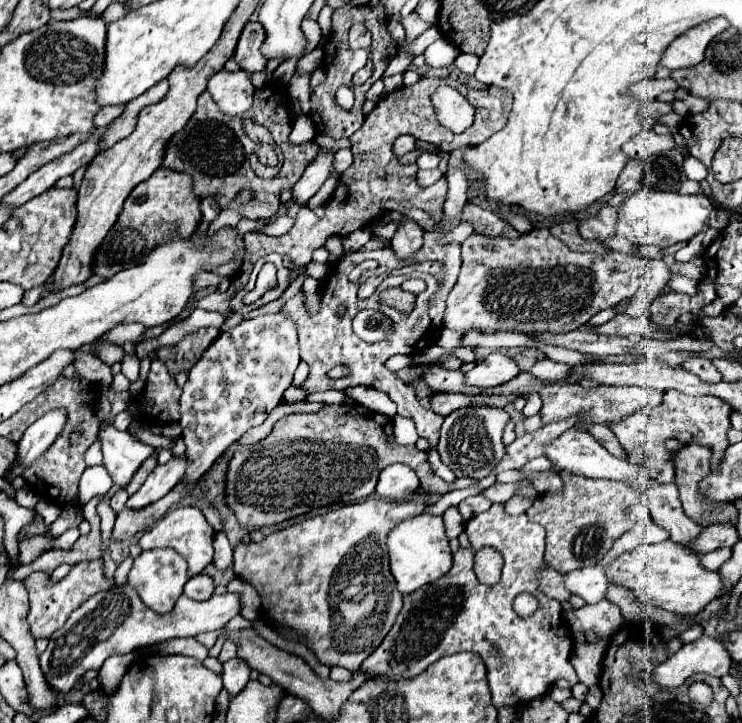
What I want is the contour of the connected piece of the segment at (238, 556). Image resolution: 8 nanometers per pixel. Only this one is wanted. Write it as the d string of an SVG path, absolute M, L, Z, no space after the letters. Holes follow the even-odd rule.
M420 487L412 501L382 501L370 497L362 503L344 505L274 531L260 543L238 543L234 549L234 573L260 593L262 611L272 623L276 621L276 625L292 627L306 635L306 645L316 653L320 663L342 665L356 671L382 643L402 609L402 595L390 573L386 537L400 521L422 513L422 493L424 489ZM368 589L374 591L372 613L362 613L360 621L346 621L340 615L340 603L356 599Z

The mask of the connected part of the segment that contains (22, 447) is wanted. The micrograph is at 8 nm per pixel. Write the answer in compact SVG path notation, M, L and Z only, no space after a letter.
M56 409L56 411L50 411L44 417L36 419L36 423L24 431L24 437L18 443L16 461L4 477L6 483L12 483L16 477L20 477L40 455L44 455L48 451L48 447L60 435L64 421L66 421L66 413L62 409Z

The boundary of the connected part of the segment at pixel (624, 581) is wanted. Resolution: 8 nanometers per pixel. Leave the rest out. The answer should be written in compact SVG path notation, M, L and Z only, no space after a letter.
M674 541L654 543L654 545L640 545L634 551L622 553L608 569L608 581L624 585L634 591L634 595L648 605L658 605L666 611L678 615L696 615L700 613L710 601L724 593L726 583L720 577L720 571L708 571L700 563L700 555L678 547Z

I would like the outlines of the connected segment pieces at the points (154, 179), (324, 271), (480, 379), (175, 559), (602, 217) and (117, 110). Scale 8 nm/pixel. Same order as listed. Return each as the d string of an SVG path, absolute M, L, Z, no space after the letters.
M158 169L154 175L150 175L130 191L118 221L94 255L92 273L108 279L126 267L140 265L144 263L146 255L172 231L178 229L188 237L198 229L200 221L200 199L192 193L192 177L188 173L178 173L172 169Z
M311 261L307 265L306 272L309 276L323 282L330 272L330 267L331 266L329 265L322 265L320 263L316 263L315 261Z
M492 353L476 363L472 371L466 373L468 383L476 387L496 387L508 383L520 373L516 361L504 353Z
M150 549L142 551L134 559L134 567L130 569L128 583L138 591L144 605L156 613L168 613L174 609L174 603L184 591L188 581L188 563L172 549Z
M604 205L596 215L588 217L588 219L582 219L578 231L580 231L580 235L582 235L584 239L602 241L602 239L614 235L616 221L618 221L616 209L610 207L610 205Z
M112 105L112 106L106 106L106 107L103 107L98 113L97 115L94 117L94 122L95 122L95 119L98 119L100 118L100 116L103 115L103 113L107 113L105 114L105 116L109 115L110 116L110 120L109 122L107 122L106 125L104 126L107 126L109 125L110 123L112 123L116 118L118 118L124 111L124 105Z

